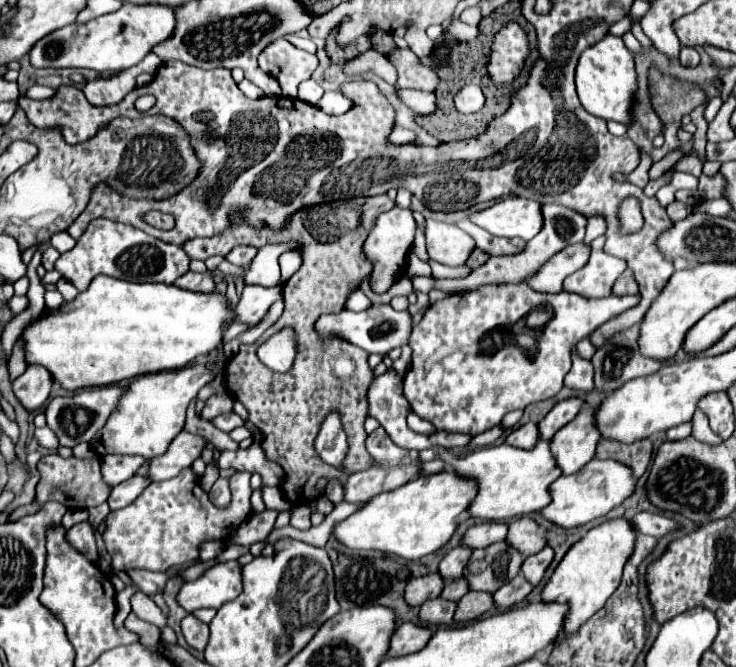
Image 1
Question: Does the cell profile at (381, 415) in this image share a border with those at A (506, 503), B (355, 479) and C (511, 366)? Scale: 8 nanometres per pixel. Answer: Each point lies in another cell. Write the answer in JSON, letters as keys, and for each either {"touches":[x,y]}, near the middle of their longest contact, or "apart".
{"A":{"touches":[443,446]},"B":{"touches":[395,442]},"C":{"touches":[456,432]}}

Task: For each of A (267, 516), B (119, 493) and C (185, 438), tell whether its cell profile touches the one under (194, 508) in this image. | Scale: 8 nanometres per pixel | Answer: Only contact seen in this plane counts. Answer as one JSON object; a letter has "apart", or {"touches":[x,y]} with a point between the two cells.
{"A":{"touches":[238,527]},"B":{"touches":[133,500]},"C":{"touches":[173,476]}}

